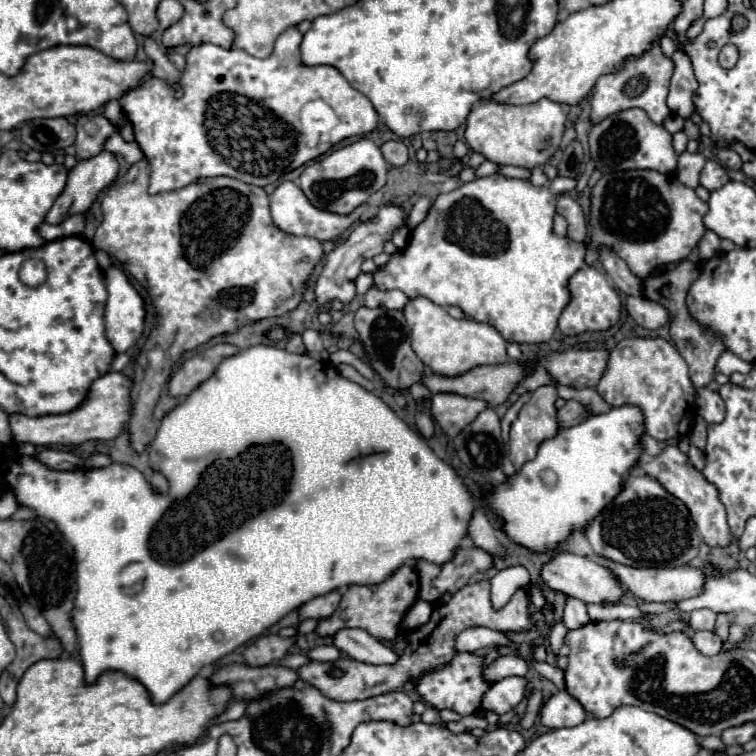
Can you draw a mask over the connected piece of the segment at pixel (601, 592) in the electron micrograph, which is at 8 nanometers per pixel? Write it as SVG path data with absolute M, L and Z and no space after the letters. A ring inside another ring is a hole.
M558 553L550 563L542 569L542 581L568 597L576 597L580 601L588 603L616 603L622 599L624 589L622 583L616 579L616 575L602 563L574 555L574 553Z

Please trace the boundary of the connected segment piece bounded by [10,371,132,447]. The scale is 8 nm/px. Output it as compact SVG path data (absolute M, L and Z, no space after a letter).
M108 371L106 375L98 377L92 383L86 401L70 413L44 415L44 417L12 415L10 417L12 437L16 443L32 443L32 445L44 445L44 447L48 445L68 445L70 447L70 445L80 445L92 439L104 439L104 441L114 439L126 429L130 413L132 413L130 389L132 389L130 377L118 371Z

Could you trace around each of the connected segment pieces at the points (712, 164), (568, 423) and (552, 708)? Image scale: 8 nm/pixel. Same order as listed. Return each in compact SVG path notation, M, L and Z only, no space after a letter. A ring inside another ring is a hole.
M710 159L706 163L706 167L702 169L702 175L700 175L700 185L706 187L708 191L714 191L714 189L720 189L722 185L726 185L730 181L726 169L716 161L716 159Z
M566 401L566 405L558 411L558 423L564 427L572 427L586 417L588 417L588 411L584 409L582 403L576 403L576 401Z
M560 691L554 697L550 697L540 711L540 721L550 729L576 727L586 717L588 715L584 713L584 707L574 697L570 697L566 691Z

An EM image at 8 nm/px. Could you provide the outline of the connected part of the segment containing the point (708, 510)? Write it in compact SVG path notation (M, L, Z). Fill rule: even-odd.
M676 445L666 447L666 449L664 449L660 455L656 455L656 457L640 457L638 467L640 467L644 473L648 473L650 477L658 479L658 481L666 487L668 493L672 493L674 497L678 497L680 501L686 503L686 507L690 509L692 519L694 519L694 523L696 523L696 527L698 527L698 531L700 531L700 535L702 535L702 539L704 539L704 543L706 543L708 547L728 547L728 545L734 541L732 531L728 529L726 509L724 509L722 501L718 499L716 487L714 487L710 481L706 481L706 477L704 477L698 469L694 469L694 467L690 465L688 455L682 453Z

